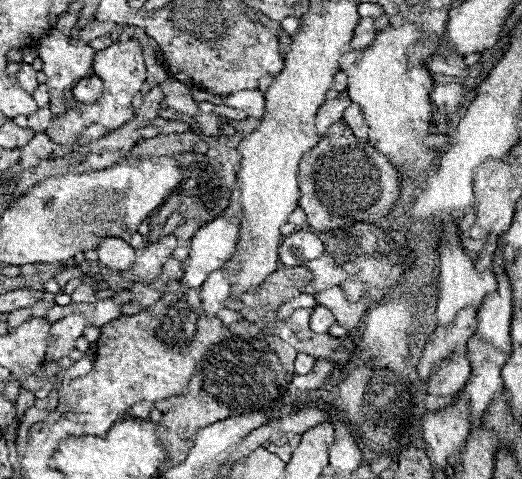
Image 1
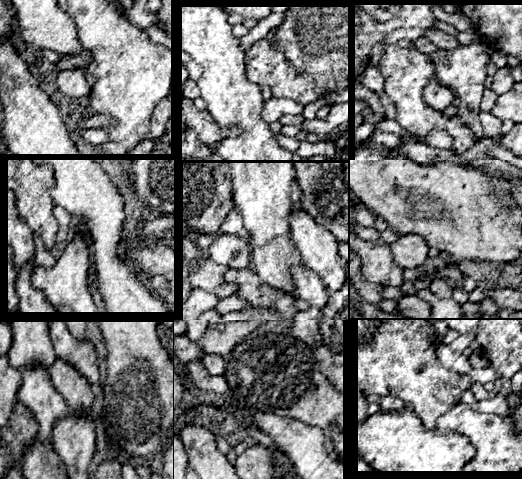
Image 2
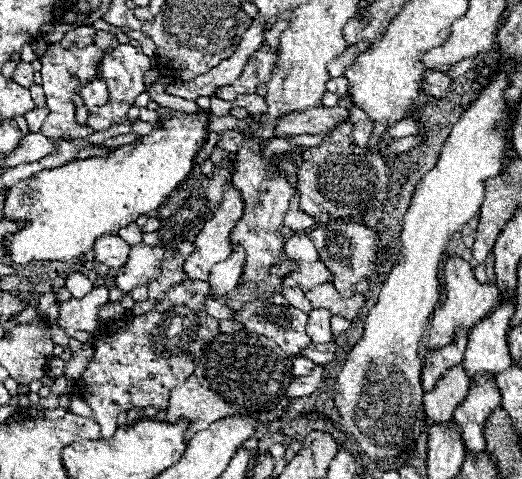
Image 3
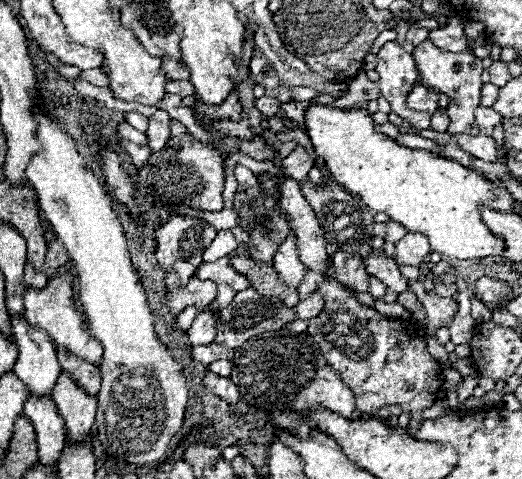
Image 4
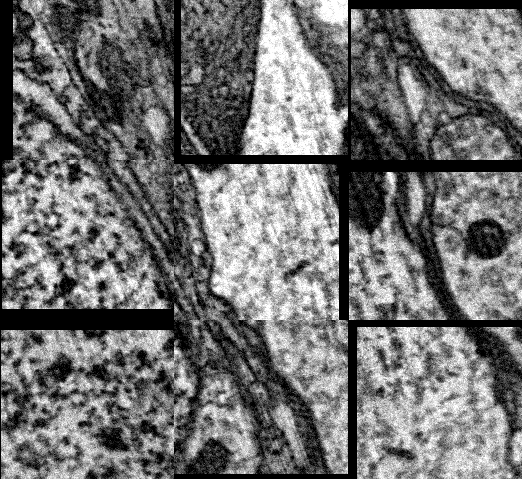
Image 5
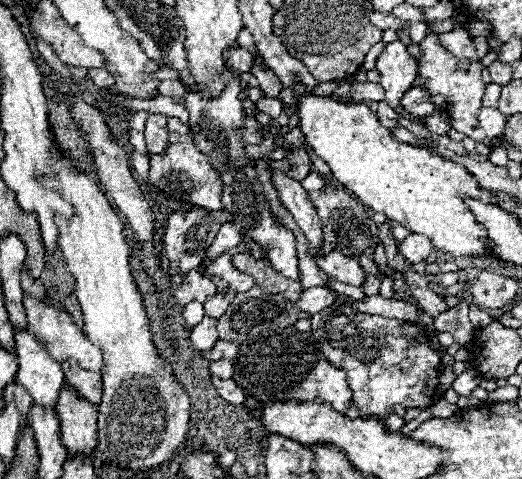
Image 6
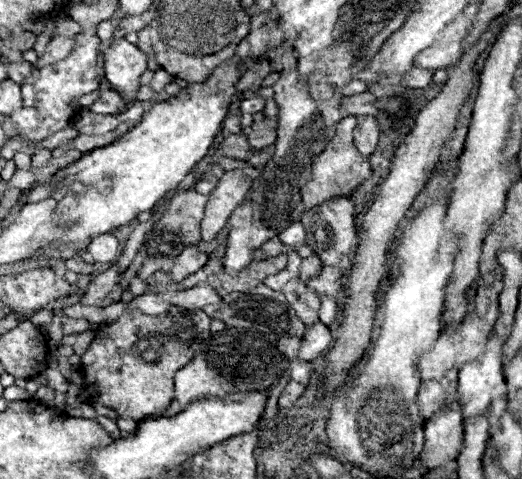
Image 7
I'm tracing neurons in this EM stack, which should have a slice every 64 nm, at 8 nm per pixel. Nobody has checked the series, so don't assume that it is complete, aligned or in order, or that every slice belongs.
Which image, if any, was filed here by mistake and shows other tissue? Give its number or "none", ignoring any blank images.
5

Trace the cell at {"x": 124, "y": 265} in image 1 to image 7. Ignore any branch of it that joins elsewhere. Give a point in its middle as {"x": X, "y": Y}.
{"x": 104, "y": 251}

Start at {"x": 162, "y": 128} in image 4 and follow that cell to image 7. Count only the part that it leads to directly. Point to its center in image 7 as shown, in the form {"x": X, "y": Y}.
{"x": 367, "y": 137}

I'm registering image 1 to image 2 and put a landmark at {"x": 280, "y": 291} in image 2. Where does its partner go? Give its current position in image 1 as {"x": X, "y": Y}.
{"x": 250, "y": 288}

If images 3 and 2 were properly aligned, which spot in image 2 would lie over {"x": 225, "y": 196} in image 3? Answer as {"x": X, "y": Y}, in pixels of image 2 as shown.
{"x": 305, "y": 199}

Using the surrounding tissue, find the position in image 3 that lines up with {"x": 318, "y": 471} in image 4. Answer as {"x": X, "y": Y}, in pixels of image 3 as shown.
{"x": 203, "y": 471}

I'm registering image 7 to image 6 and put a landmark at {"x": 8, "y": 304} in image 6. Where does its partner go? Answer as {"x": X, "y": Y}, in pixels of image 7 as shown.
{"x": 513, "y": 304}

